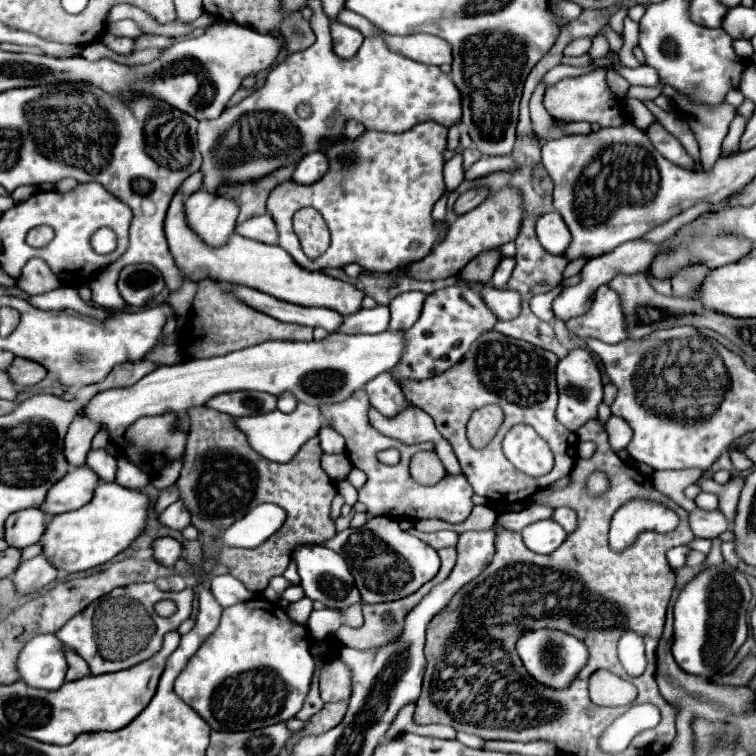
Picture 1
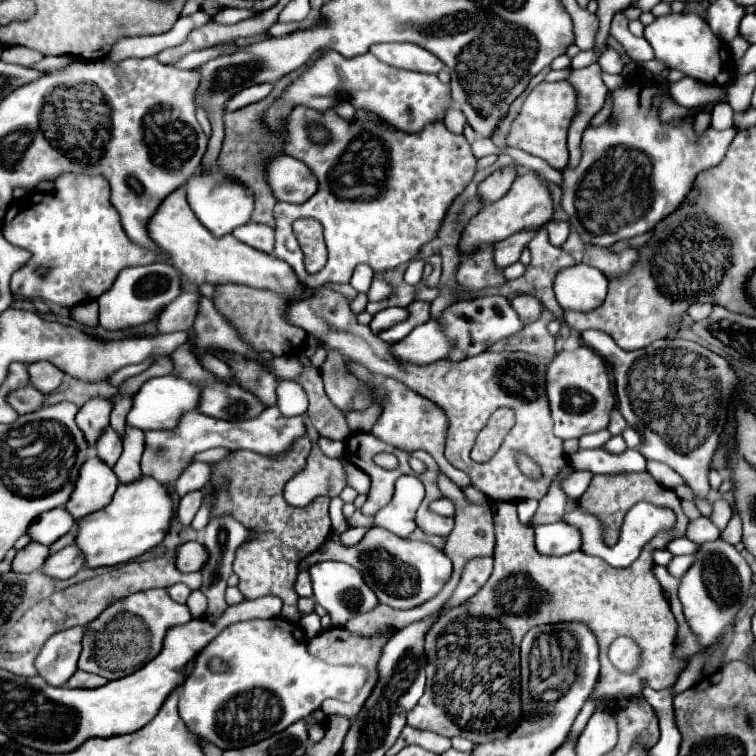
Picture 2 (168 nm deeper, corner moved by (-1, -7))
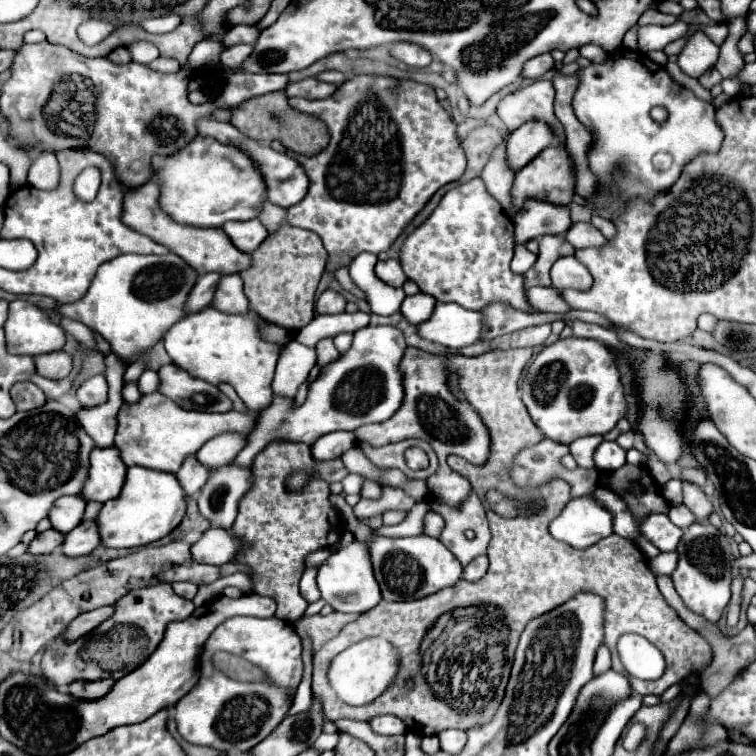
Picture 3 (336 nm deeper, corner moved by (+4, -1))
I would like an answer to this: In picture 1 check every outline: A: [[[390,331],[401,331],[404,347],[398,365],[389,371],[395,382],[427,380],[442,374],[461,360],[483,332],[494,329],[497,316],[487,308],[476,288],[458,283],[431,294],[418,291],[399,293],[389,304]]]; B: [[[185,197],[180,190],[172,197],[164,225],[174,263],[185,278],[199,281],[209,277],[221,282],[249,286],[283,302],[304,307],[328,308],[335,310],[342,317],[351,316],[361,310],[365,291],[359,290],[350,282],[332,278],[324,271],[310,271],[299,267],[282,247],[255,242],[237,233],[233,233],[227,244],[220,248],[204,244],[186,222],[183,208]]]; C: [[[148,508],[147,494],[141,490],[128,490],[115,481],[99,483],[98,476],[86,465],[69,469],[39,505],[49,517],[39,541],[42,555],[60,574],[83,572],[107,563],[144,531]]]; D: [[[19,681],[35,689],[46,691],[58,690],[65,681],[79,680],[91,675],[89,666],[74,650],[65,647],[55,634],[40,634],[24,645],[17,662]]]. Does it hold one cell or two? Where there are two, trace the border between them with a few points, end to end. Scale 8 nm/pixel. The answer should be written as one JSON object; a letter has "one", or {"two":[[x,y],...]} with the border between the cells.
{"A":{"two":[[427,295],[423,299],[421,312],[414,323],[410,327],[400,330]]},"B":"one","C":{"two":[[99,483],[95,486],[91,497],[83,505],[76,509],[57,513],[49,519]]},"D":{"two":[[65,647],[64,657],[67,665],[65,680]]}}

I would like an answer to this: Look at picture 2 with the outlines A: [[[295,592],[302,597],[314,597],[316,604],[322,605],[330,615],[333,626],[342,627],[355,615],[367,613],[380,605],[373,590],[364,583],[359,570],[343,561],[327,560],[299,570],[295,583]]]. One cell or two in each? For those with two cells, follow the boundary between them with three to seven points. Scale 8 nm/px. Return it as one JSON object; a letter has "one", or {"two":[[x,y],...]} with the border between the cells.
{"A":{"two":[[309,568],[311,590],[314,596]]}}

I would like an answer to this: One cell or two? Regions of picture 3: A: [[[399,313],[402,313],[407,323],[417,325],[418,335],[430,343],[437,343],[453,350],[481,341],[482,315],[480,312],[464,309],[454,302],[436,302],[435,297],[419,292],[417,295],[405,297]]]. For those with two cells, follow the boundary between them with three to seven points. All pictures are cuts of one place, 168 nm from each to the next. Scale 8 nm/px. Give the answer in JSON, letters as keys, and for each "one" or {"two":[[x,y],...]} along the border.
{"A":{"two":[[436,302],[431,314],[425,320],[416,324]]}}

